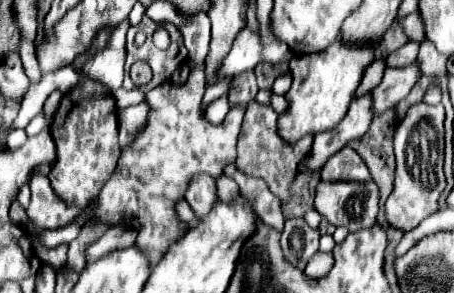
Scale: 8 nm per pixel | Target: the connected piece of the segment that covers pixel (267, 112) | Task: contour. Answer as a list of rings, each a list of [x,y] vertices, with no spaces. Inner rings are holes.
[[[251,101],[245,111],[245,119],[241,125],[241,133],[237,139],[237,159],[235,165],[239,171],[251,175],[251,177],[261,177],[267,181],[269,189],[273,195],[277,195],[281,201],[289,199],[289,185],[293,177],[297,175],[297,163],[307,155],[313,137],[303,137],[295,145],[285,143],[277,135],[277,113],[271,105],[261,105],[257,101]]]

